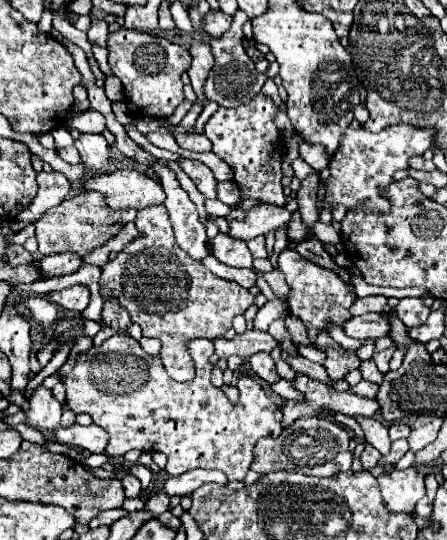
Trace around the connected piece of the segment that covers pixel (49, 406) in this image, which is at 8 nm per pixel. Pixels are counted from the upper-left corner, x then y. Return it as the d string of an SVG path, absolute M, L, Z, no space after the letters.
M44 385L34 389L30 397L30 411L26 423L36 429L56 429L60 425L60 415L62 415L62 405L60 401L52 395L52 391Z

